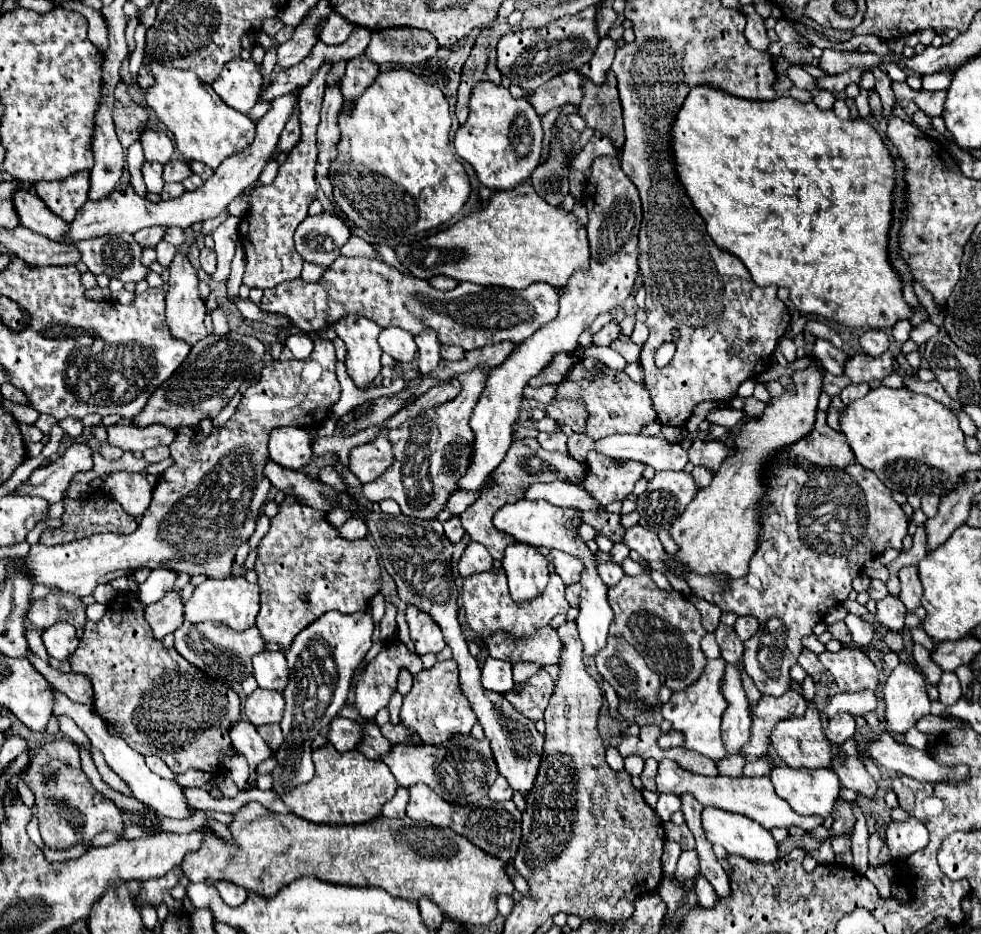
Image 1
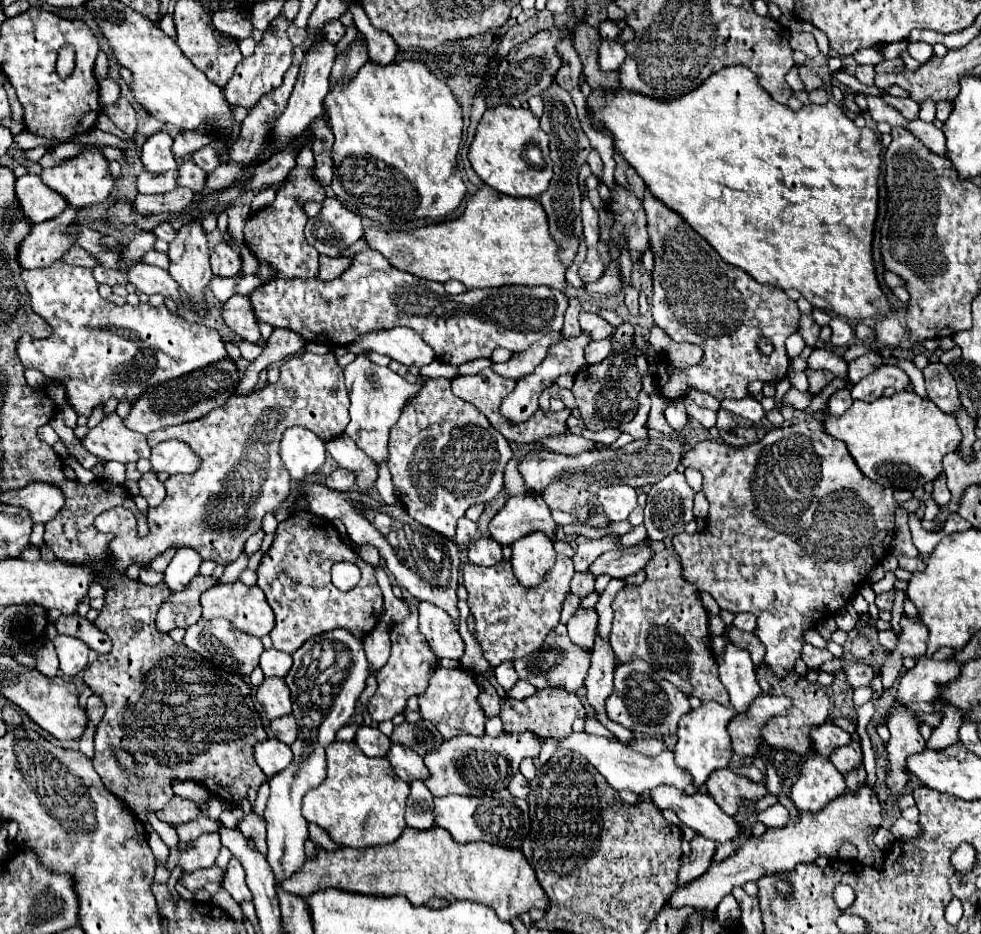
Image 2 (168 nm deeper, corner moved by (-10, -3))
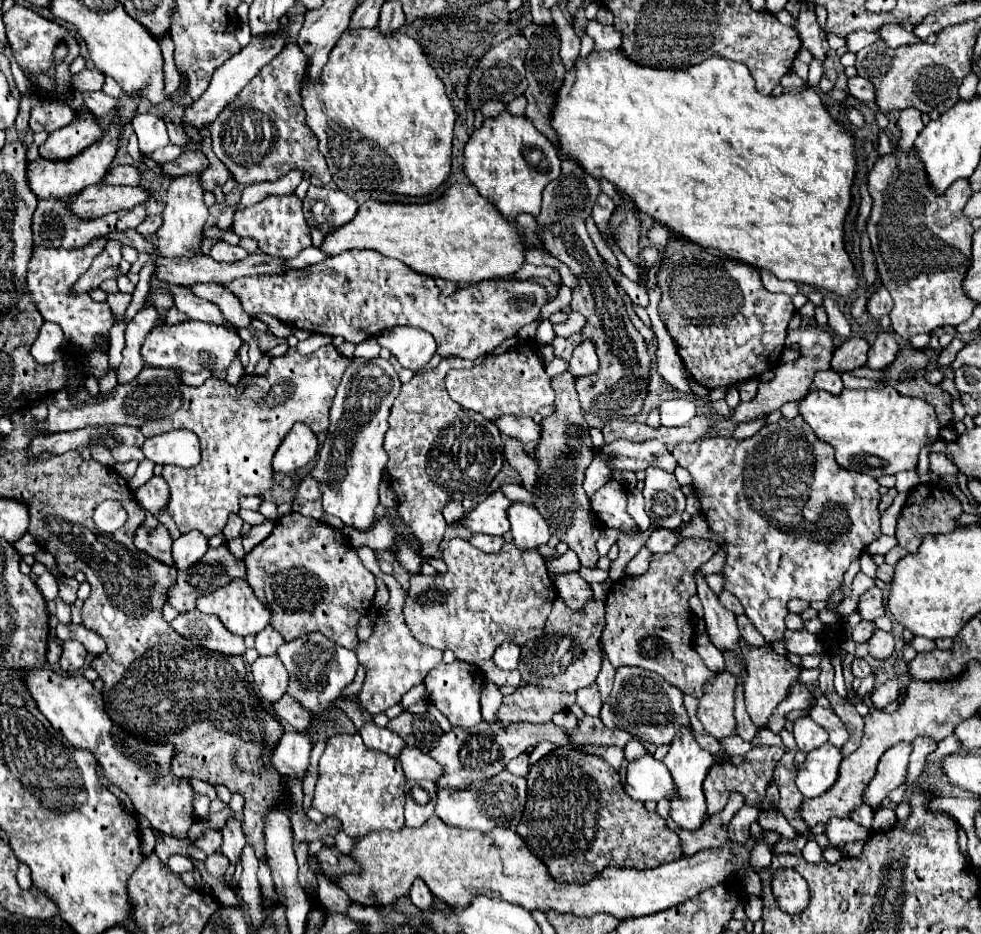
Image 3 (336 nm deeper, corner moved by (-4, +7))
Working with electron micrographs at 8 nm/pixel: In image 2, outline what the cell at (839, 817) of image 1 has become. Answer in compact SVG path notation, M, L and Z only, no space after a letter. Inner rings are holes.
M859 768L859 770L855 770L855 772L847 772L847 776L845 776L847 790L849 790L849 792L859 792L859 788L865 786L865 780L867 780L865 768Z

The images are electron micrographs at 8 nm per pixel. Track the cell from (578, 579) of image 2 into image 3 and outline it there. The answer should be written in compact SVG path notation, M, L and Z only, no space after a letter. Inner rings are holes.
M571 372L555 376L551 380L551 386L557 396L553 402L553 414L541 420L541 440L535 446L535 460L539 464L537 482L533 486L535 508L547 520L549 528L553 528L553 534L561 542L565 542L573 552L577 552L579 562L583 566L595 568L599 560L595 542L601 534L601 528L591 512L589 498L581 486L585 470L593 460L593 442L589 436L589 424L585 420L585 412L579 406L575 378L571 376Z

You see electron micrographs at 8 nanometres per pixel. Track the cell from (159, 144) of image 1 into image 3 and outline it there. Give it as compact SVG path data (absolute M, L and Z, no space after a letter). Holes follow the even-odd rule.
M285 30L277 32L277 36L263 36L263 38L261 38L261 36L253 36L253 40L251 40L245 48L241 48L235 56L231 56L223 66L219 66L219 68L215 70L209 88L201 94L201 98L199 98L197 102L193 102L189 108L185 108L185 118L183 118L183 120L185 120L187 124L197 126L197 128L203 128L205 124L213 122L213 120L219 116L219 112L221 112L231 100L235 100L237 94L251 82L251 78L255 78L257 72L259 72L265 64L269 64L269 62L281 52L281 48L287 44L287 38L289 38L289 32L285 32Z

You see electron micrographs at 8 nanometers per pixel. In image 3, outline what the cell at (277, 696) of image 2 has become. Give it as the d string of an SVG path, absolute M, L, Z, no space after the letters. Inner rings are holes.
M277 654L257 658L255 664L251 666L251 672L253 672L257 688L269 702L275 702L285 694L289 676Z

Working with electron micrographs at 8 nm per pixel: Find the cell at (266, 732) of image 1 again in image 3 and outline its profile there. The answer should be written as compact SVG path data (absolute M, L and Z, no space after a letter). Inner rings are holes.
M287 694L273 704L273 710L283 724L291 726L297 732L305 732L313 722L313 716L309 716L309 712L305 712L305 708L301 708L301 704L297 704L297 700L289 698Z

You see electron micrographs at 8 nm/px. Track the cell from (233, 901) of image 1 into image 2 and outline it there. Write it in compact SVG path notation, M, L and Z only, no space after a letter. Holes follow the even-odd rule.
M237 858L229 860L229 866L227 866L227 872L225 872L225 878L223 878L223 888L239 904L245 902L245 900L251 900L251 890L245 882L245 870L243 870L243 866Z

